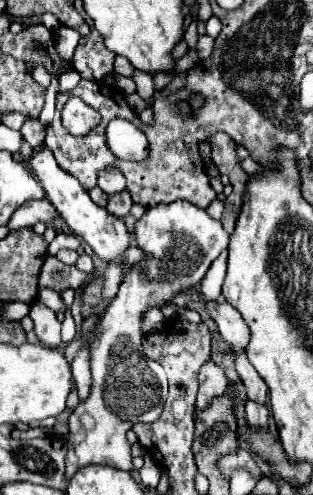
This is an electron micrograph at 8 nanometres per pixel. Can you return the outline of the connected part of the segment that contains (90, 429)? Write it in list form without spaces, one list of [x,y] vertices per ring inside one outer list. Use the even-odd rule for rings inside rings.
[[[174,201],[174,203],[160,203],[156,207],[146,209],[146,213],[134,225],[134,239],[136,245],[142,249],[144,259],[132,265],[130,273],[124,275],[120,283],[120,291],[116,299],[104,311],[104,319],[98,325],[98,333],[94,343],[90,345],[90,367],[92,367],[92,391],[90,397],[72,411],[70,415],[70,435],[68,435],[68,455],[66,455],[66,477],[70,479],[82,465],[110,465],[128,473],[134,473],[130,443],[126,439],[128,429],[142,417],[142,421],[156,421],[162,413],[162,405],[168,395],[168,381],[166,373],[160,363],[146,357],[142,353],[142,319],[144,313],[152,307],[164,307],[172,303],[184,289],[200,285],[206,271],[210,269],[212,261],[228,247],[230,235],[224,231],[220,221],[212,219],[204,209],[188,203],[188,201]]]

